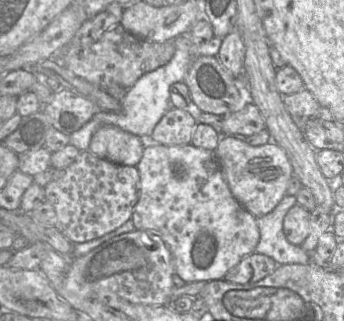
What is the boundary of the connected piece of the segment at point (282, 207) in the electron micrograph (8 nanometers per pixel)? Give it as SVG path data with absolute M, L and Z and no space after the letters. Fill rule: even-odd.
M295 195L284 196L271 212L257 218L260 239L255 252L271 257L278 265L310 263L310 253L290 243L283 232L284 217L295 204Z

